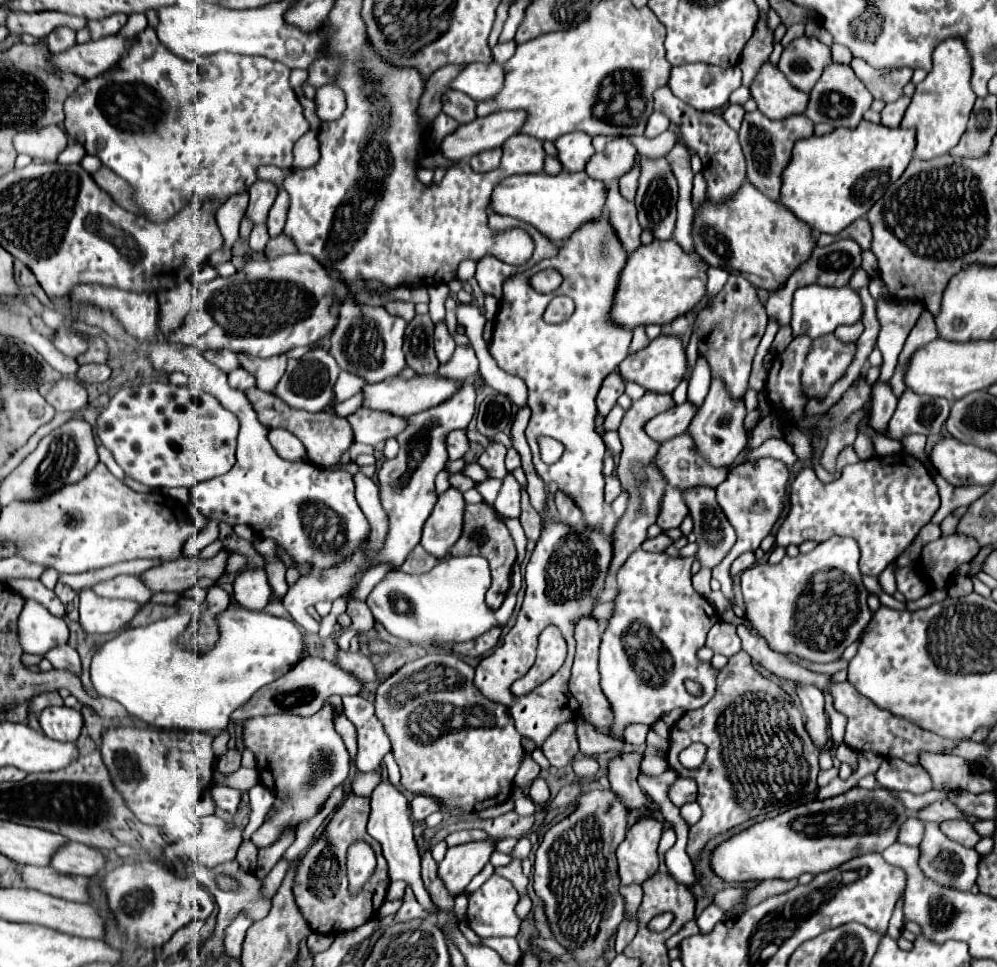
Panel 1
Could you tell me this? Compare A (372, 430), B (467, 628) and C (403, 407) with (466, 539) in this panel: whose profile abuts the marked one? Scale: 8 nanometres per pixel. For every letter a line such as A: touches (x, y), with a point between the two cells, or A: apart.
A: apart
B: touches (490, 579)
C: apart

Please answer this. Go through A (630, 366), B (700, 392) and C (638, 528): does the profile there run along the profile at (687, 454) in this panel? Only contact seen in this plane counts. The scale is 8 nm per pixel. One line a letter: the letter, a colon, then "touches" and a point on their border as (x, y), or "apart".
A: apart
B: apart
C: touches (659, 467)

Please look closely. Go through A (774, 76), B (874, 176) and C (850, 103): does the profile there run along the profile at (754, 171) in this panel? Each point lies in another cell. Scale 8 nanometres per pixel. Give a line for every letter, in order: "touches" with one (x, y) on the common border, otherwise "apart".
A: touches (778, 119)
B: touches (787, 164)
C: touches (809, 119)

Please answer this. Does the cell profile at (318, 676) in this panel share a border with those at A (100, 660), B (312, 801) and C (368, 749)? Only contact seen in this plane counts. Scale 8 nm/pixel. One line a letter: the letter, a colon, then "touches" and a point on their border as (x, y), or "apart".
A: touches (260, 688)
B: touches (285, 713)
C: touches (350, 695)

